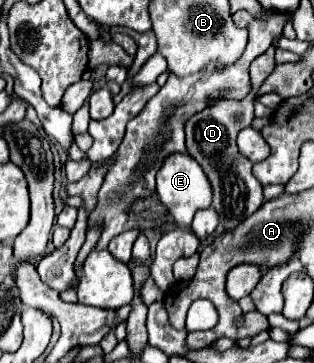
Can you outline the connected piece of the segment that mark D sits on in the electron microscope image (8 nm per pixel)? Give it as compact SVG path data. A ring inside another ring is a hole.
M271 46L257 60L253 60L251 70L249 70L251 72L251 92L249 92L249 96L245 96L243 100L217 102L213 106L205 108L203 112L197 112L195 116L191 116L185 122L187 152L199 162L199 166L203 168L203 172L207 174L207 178L213 186L213 208L217 210L219 222L225 228L225 232L235 230L237 224L241 224L241 220L251 216L263 204L263 186L251 174L251 162L245 156L239 154L235 138L237 138L237 132L243 130L245 126L249 126L253 116L255 116L253 104L255 104L255 96L259 92L259 86L263 84L263 80L275 68L273 54L275 54L275 48Z

